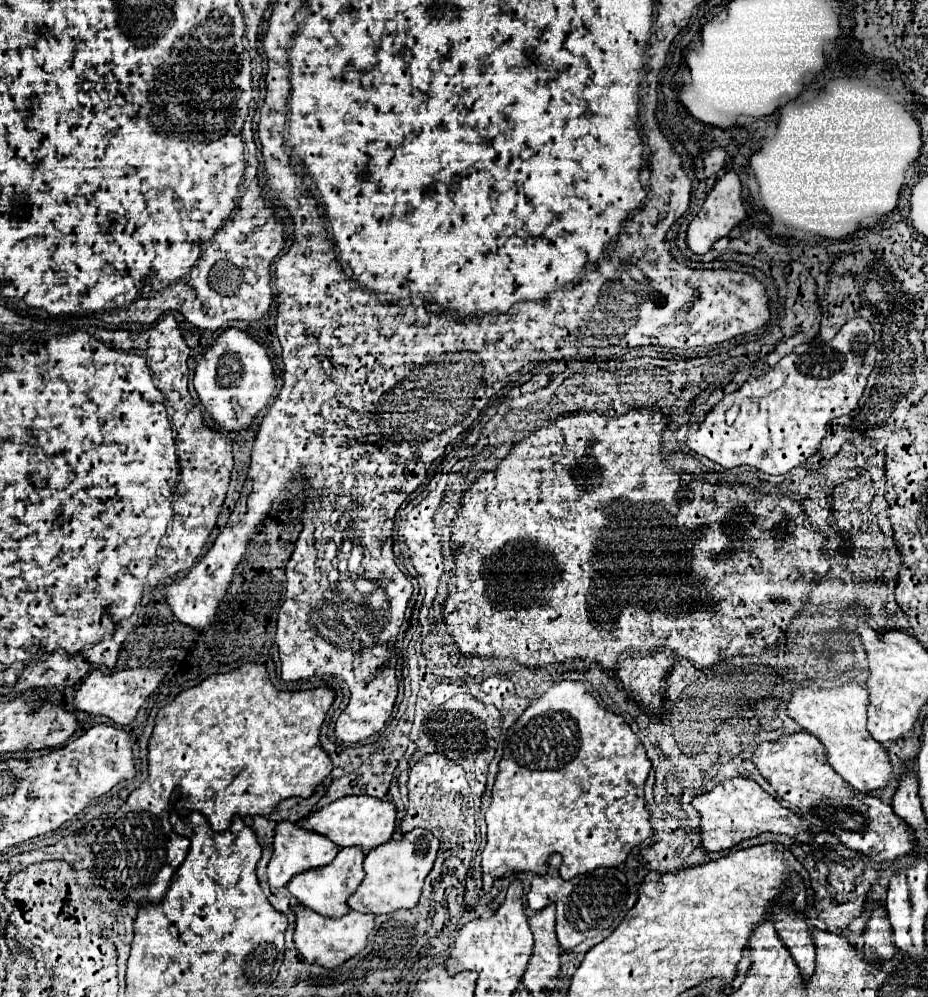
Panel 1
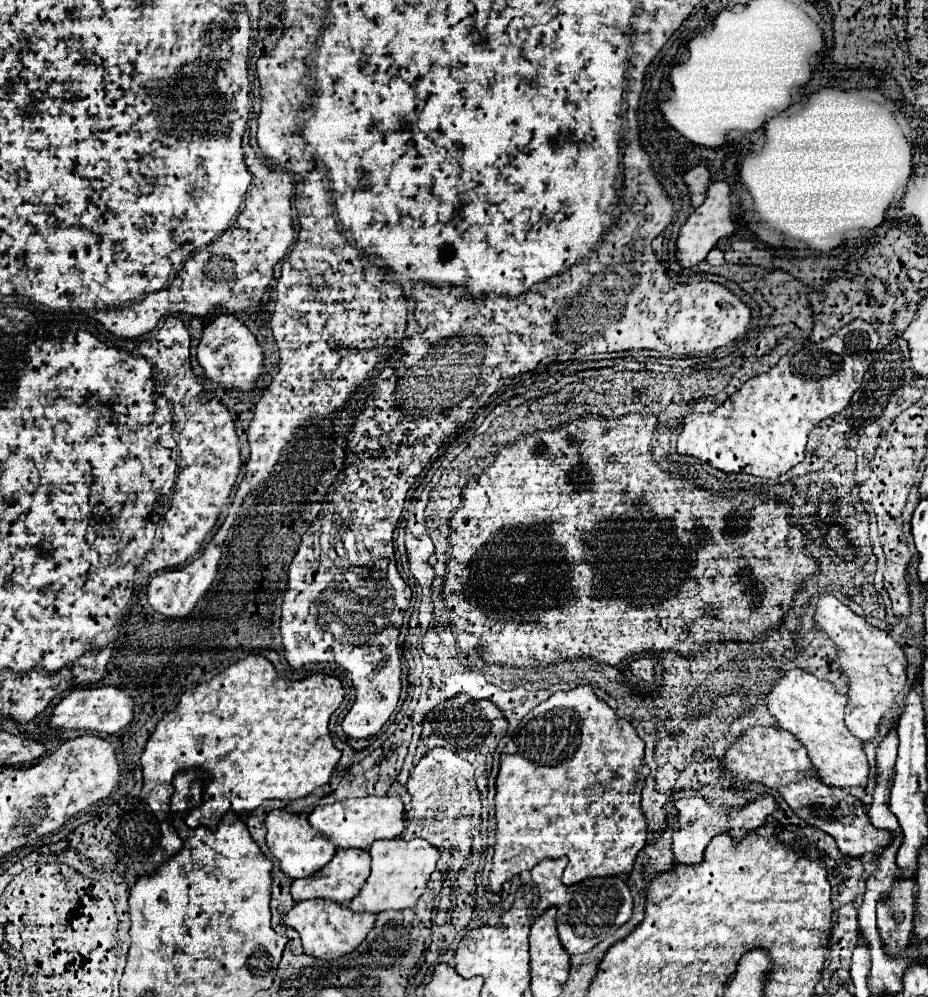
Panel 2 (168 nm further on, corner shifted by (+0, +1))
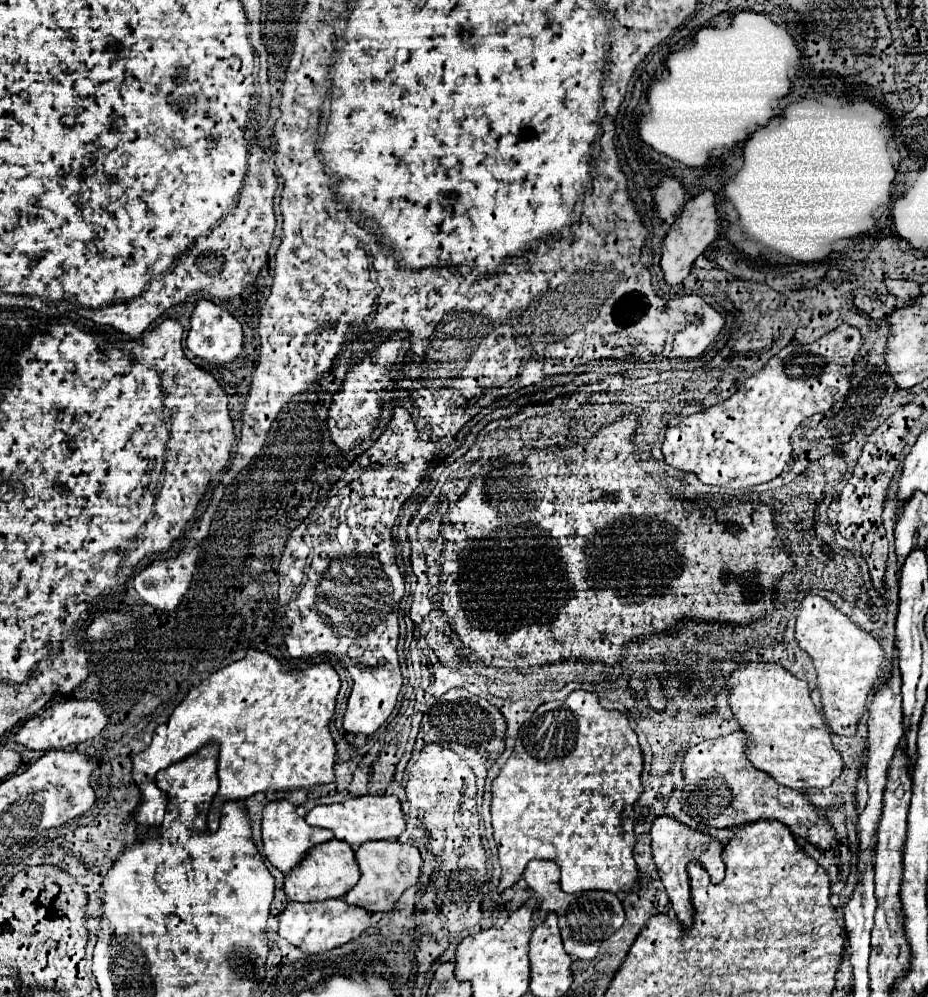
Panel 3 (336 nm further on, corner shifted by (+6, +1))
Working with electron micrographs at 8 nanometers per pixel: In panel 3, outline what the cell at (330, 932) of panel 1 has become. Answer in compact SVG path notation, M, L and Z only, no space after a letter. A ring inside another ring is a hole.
M325 899L307 903L289 901L285 911L279 915L279 935L305 953L325 953L329 949L341 947L357 939L369 925L371 925L369 911L349 907L343 899Z

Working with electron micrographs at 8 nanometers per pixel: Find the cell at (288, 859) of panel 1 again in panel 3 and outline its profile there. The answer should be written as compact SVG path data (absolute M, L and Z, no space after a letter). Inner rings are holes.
M285 799L271 801L263 809L263 849L265 857L271 861L273 867L277 867L281 873L289 873L295 865L301 863L305 857L305 851L311 847L331 841L333 833L329 829L317 829L305 823L301 815L297 815L297 807Z

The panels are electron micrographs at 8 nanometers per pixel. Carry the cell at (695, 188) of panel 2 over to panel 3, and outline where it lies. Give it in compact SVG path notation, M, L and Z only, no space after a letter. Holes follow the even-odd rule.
M663 177L657 185L653 201L661 221L671 225L685 205L685 189L675 177Z

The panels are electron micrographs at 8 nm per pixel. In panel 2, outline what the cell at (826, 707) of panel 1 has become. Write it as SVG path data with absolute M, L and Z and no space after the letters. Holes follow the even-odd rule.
M791 669L781 681L773 685L767 695L767 707L779 721L781 729L791 731L809 751L815 769L823 783L833 787L863 787L869 779L869 763L863 751L863 741L855 739L845 725L847 695L839 693L829 681L821 681L801 669Z

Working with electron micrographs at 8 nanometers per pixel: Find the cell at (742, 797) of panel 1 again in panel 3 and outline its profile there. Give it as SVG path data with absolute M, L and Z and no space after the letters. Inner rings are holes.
M659 817L653 821L651 825L651 849L653 849L653 859L659 871L659 877L667 889L669 895L669 903L681 923L683 929L689 929L693 923L693 905L691 905L691 889L689 889L689 875L687 875L687 863L689 861L699 861L701 865L705 865L705 869L709 871L709 877L713 879L713 883L719 883L725 875L725 863L721 859L721 851L723 845L713 839L711 835L687 829L685 825L677 823L673 817Z

